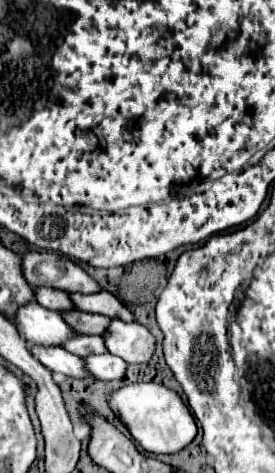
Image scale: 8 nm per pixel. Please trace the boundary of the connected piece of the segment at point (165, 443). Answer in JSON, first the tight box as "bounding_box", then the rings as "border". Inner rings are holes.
{"bounding_box":[109,384,197,454],"border":[[[129,384],[109,396],[109,406],[115,416],[127,426],[133,440],[153,454],[177,454],[197,434],[195,420],[183,400],[161,384]]]}

